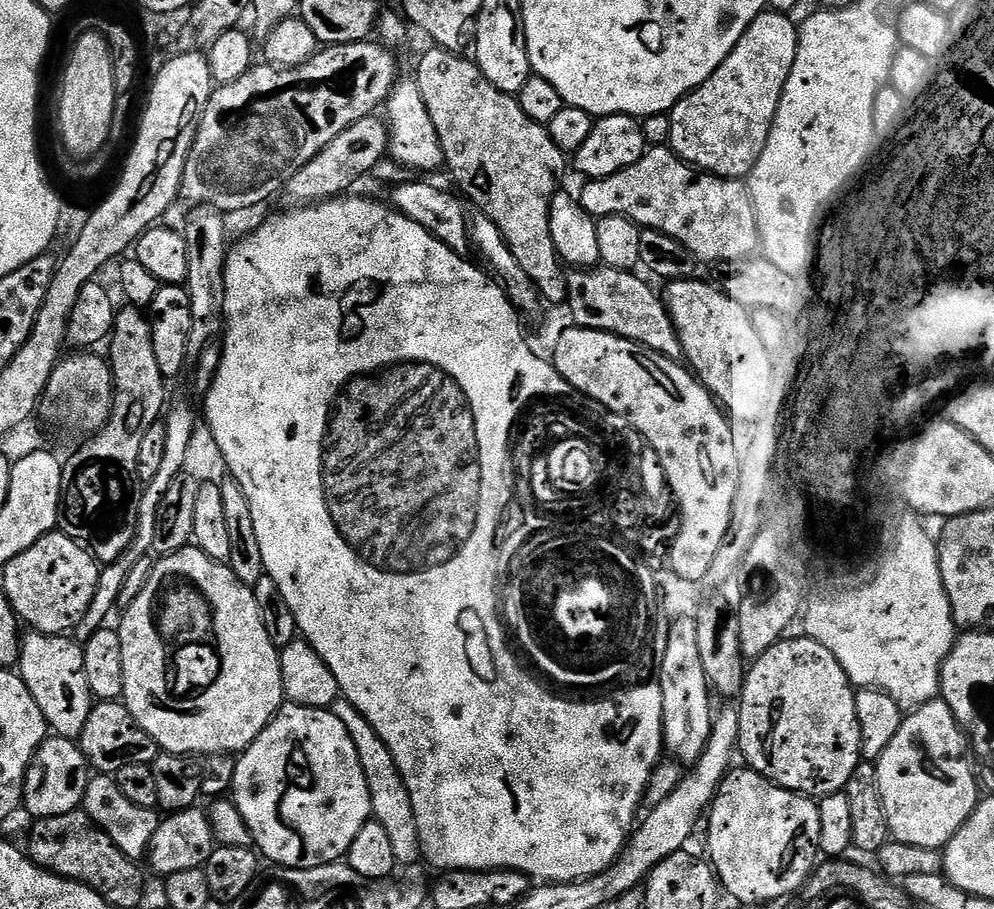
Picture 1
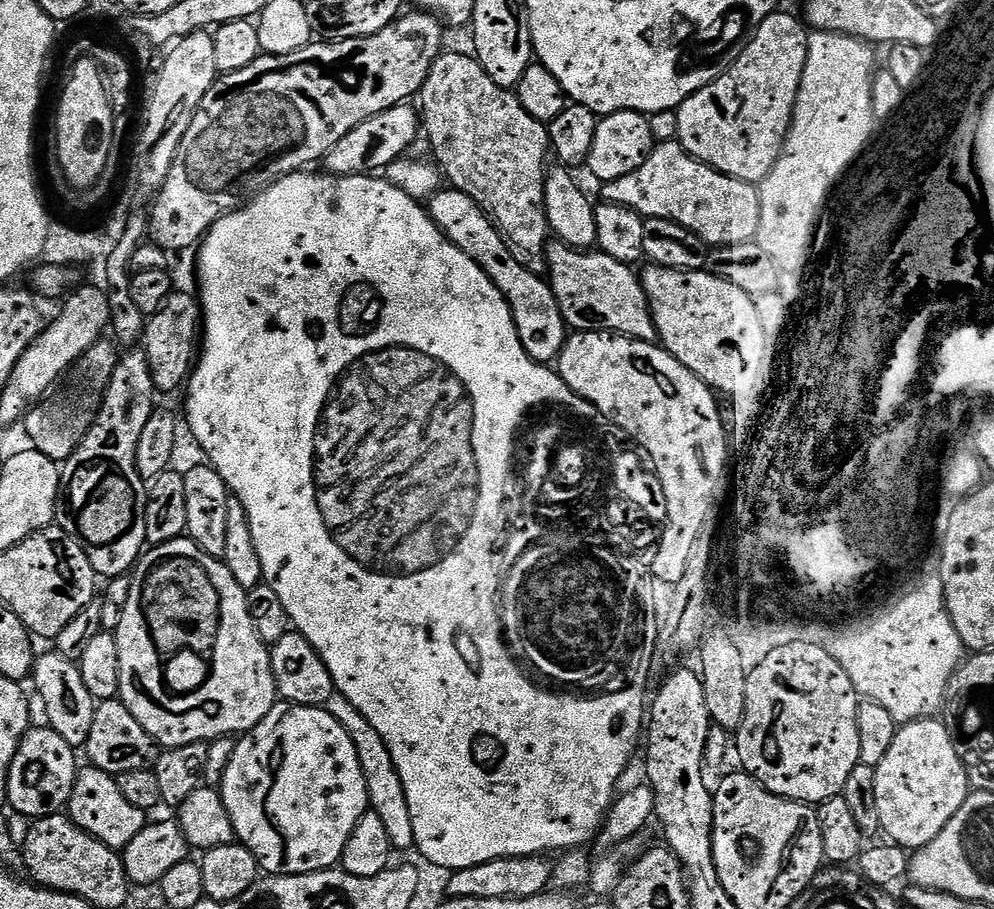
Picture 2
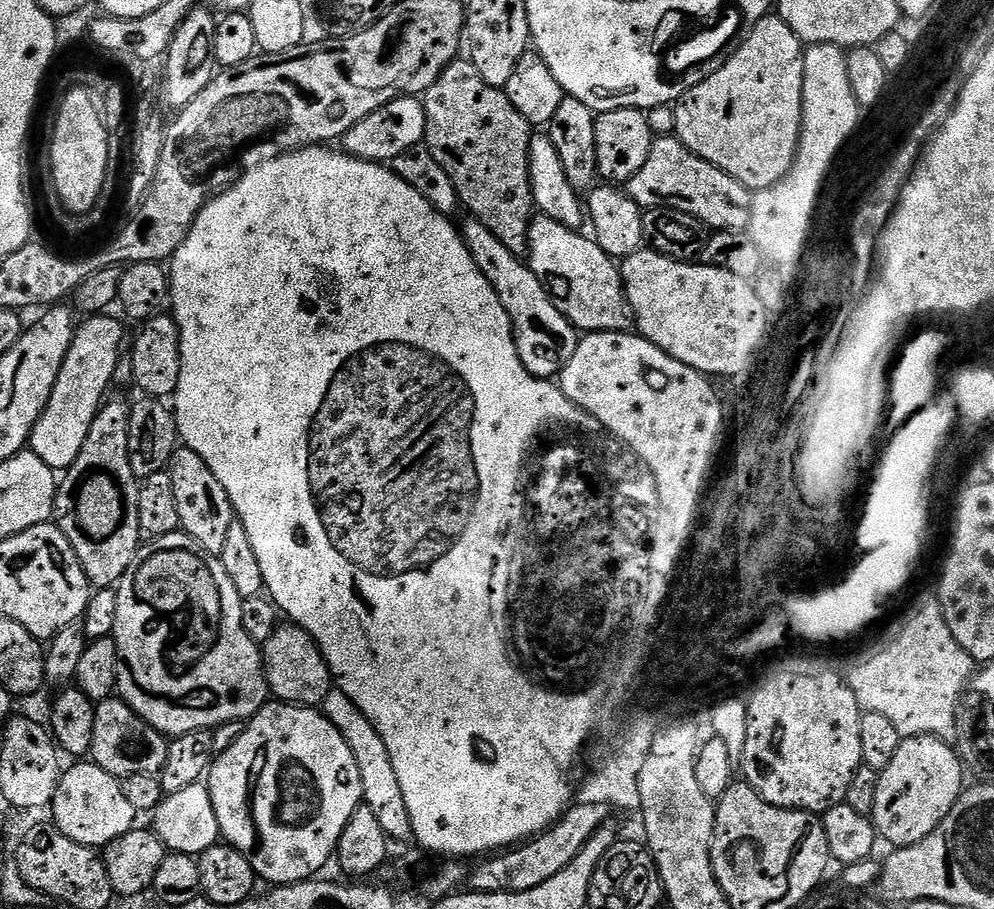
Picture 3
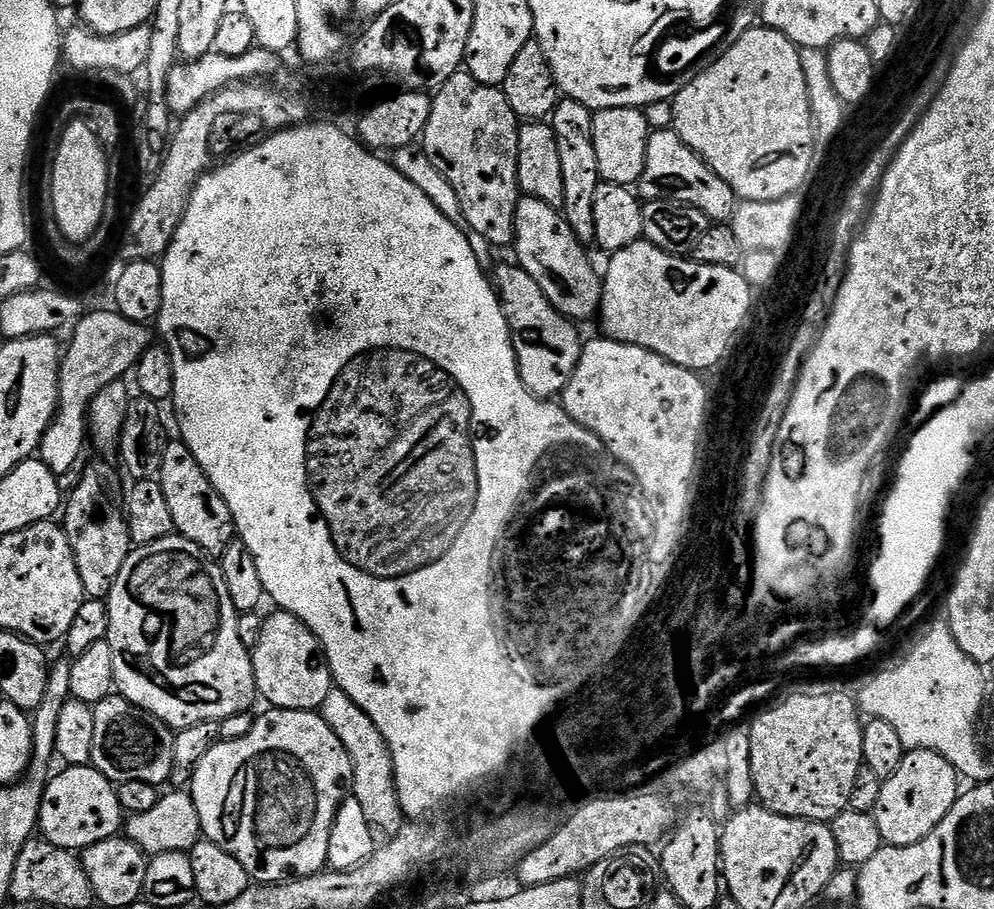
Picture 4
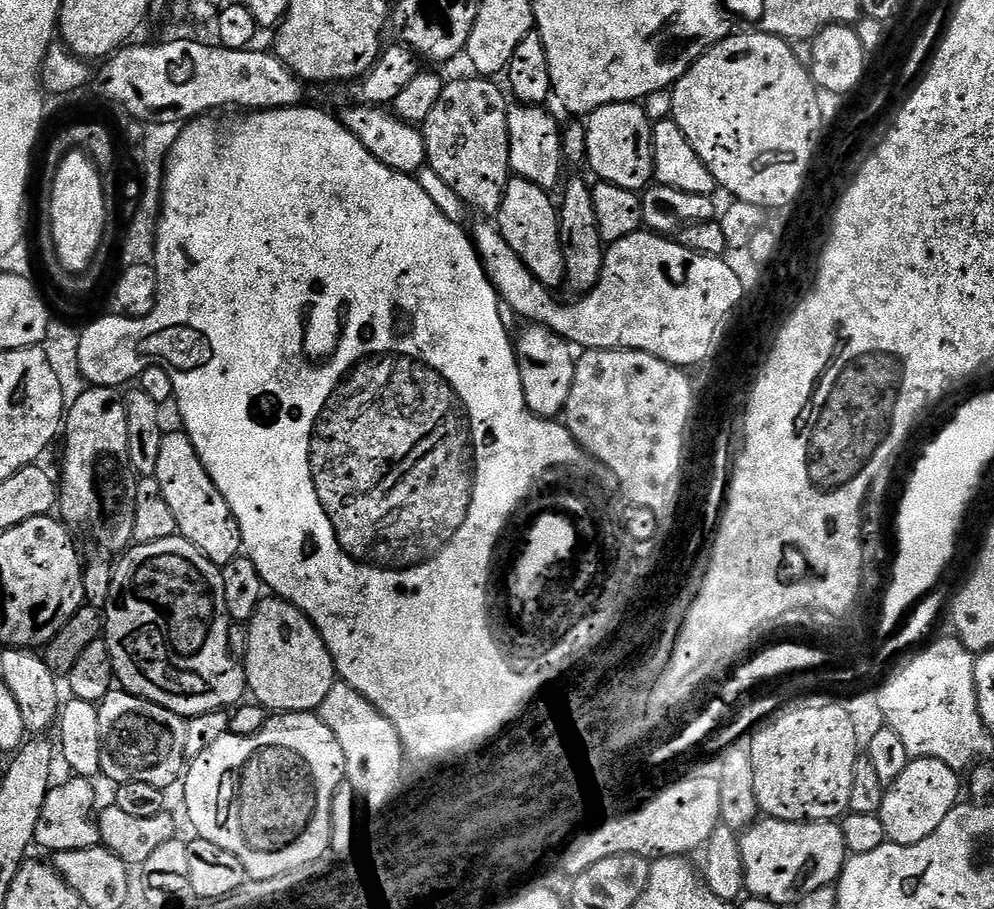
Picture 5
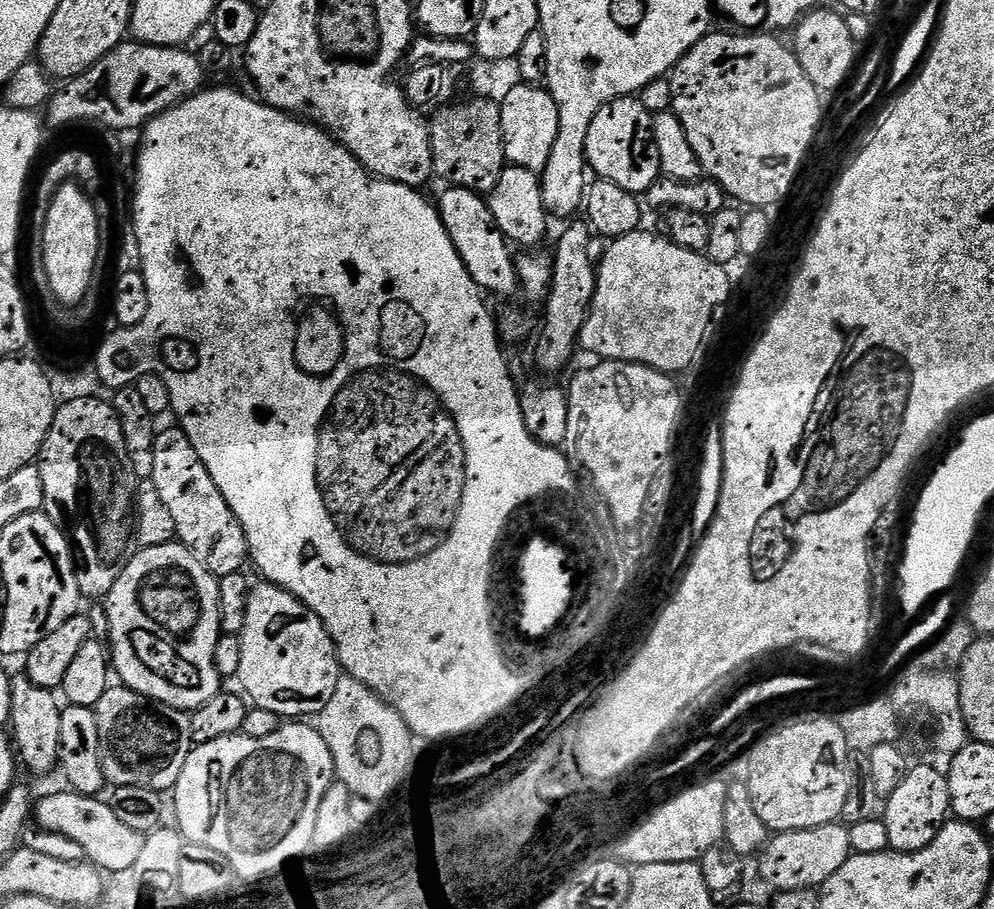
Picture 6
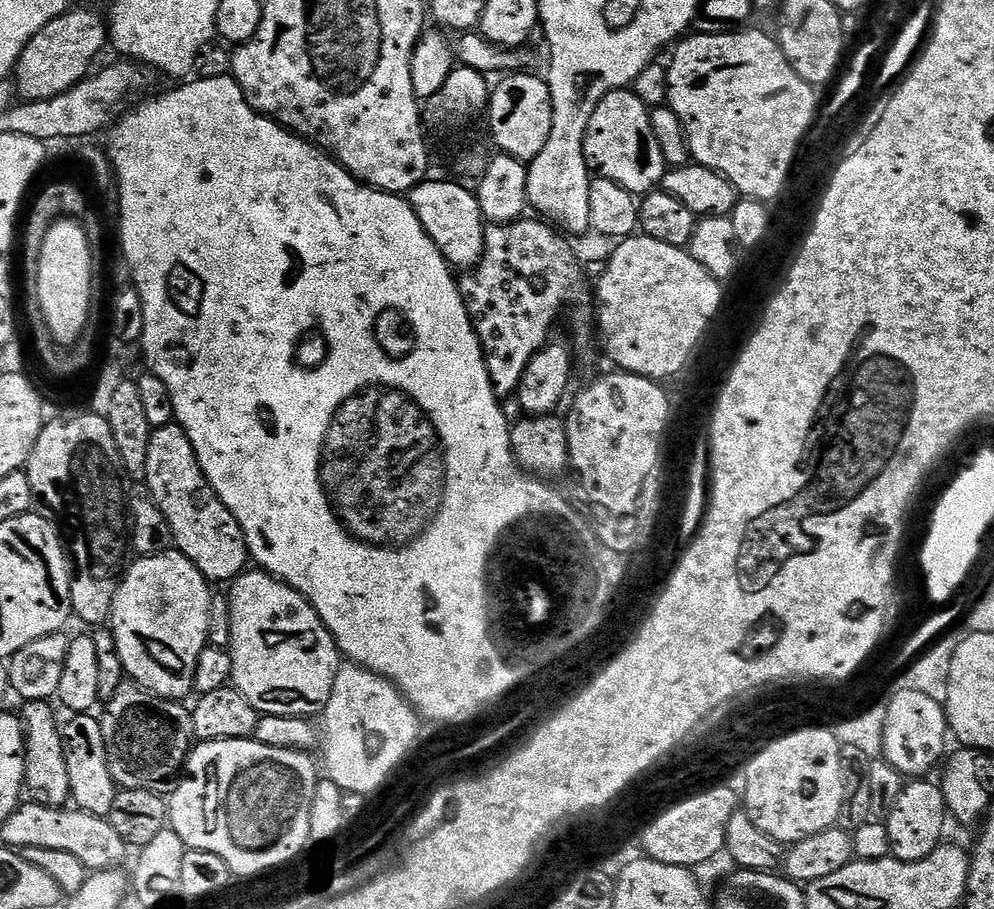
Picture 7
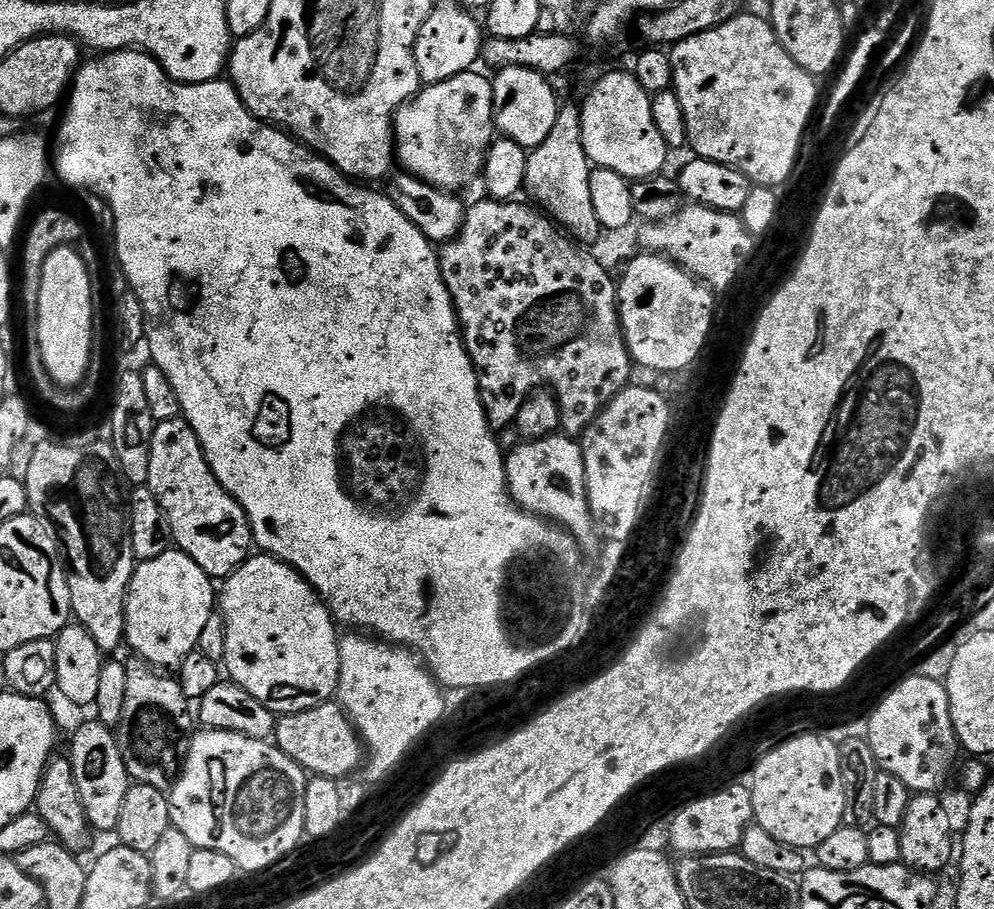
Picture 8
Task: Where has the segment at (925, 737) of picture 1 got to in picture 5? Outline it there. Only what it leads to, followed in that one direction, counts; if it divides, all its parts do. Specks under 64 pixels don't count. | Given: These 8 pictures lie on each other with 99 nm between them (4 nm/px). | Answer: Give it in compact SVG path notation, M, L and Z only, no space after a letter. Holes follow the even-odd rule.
M934 758L909 759L906 770L898 774L893 784L887 785L884 793L878 815L885 837L891 843L902 846L914 846L914 842L930 838L930 834L938 830L938 825L945 820L946 814L950 814L950 810L961 799L960 779L957 772L946 766L946 762L938 762Z

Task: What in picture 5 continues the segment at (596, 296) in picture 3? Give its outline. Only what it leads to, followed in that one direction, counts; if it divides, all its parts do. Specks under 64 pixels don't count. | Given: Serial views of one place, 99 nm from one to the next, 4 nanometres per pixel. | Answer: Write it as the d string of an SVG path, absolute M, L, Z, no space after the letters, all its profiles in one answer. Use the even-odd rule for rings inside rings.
M519 178L509 179L506 194L502 198L502 206L498 213L498 227L502 238L510 242L510 250L518 254L518 258L542 282L545 288L556 290L559 284L565 283L564 259L560 246L560 214L555 199L551 200L545 189L534 186L534 182L526 182Z

